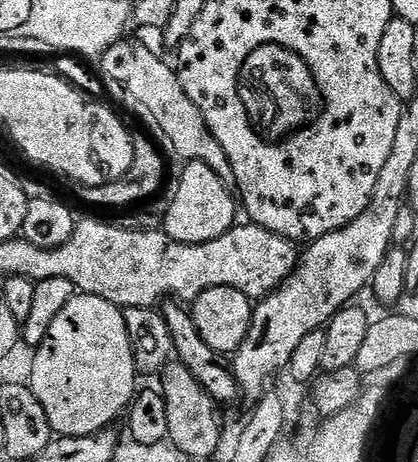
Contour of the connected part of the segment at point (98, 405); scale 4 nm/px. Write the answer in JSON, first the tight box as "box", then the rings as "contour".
{"box":[27,294,139,436],"contour":[[[78,294],[63,306],[59,318],[51,322],[47,338],[32,353],[33,373],[27,377],[35,398],[47,414],[47,422],[57,436],[90,436],[106,431],[117,419],[126,415],[139,392],[137,363],[131,350],[131,338],[127,334],[125,313],[116,304],[98,296]]]}

